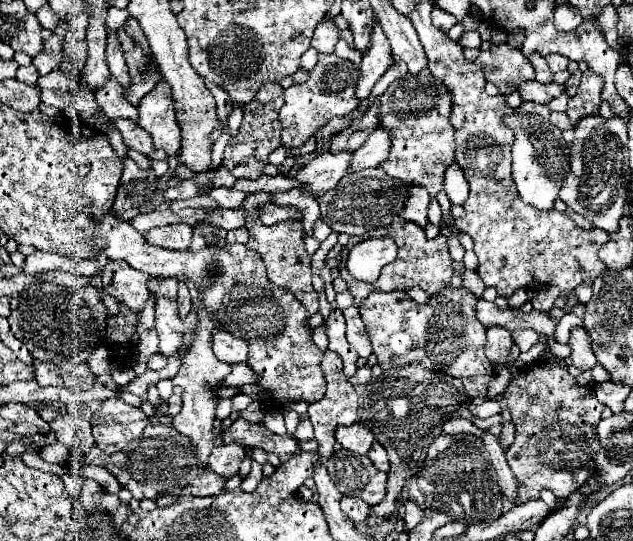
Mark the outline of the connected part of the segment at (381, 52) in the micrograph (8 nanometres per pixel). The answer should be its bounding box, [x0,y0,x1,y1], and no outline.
[356,25,390,101]

